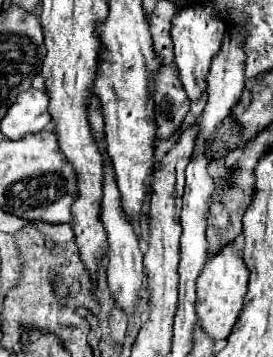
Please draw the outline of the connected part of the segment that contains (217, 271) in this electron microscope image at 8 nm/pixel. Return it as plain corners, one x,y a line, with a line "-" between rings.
227,244
223,250
219,250
215,256
211,256
207,266
203,268
203,274
199,274
195,308
199,314
199,324
207,330
207,334
213,340
221,340
231,334
231,330
239,318
241,306
243,306
247,282
249,282
249,268
247,268
243,256
233,252
233,244

